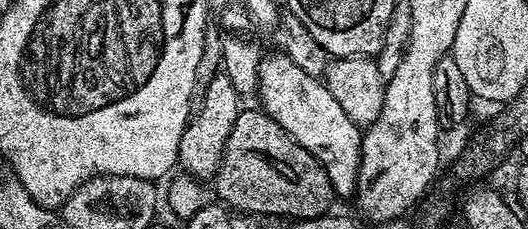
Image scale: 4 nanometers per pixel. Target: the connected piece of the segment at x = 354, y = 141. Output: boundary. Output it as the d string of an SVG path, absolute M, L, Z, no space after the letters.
M275 53L267 54L259 65L259 87L257 98L262 98L261 110L280 125L290 136L328 173L328 181L332 185L335 196L353 196L358 185L358 170L360 169L360 157L362 156L362 136L357 123L353 123L340 109L336 97L328 93L325 82L321 78L304 73L295 65L287 55Z

